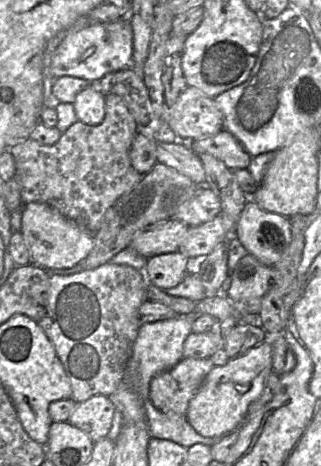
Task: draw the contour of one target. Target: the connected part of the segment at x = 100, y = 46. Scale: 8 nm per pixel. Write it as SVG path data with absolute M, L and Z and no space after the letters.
M82 17L51 39L44 51L45 74L52 78L72 76L98 83L108 73L129 68L133 68L133 31L128 19L100 23Z

